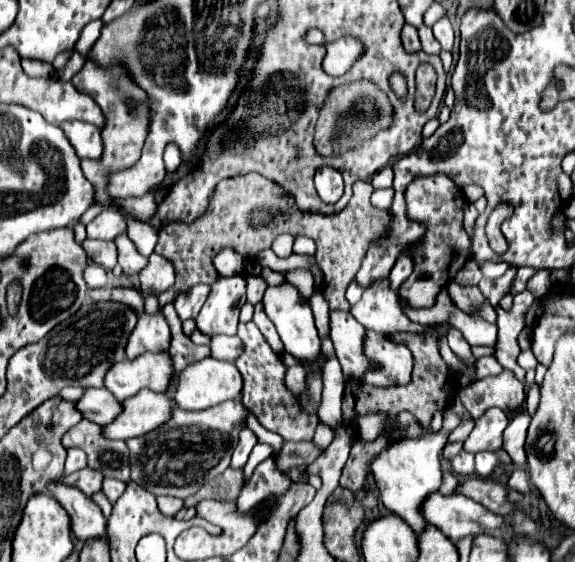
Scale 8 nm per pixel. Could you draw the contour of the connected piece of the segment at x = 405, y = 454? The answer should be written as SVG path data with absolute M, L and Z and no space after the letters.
M444 412L443 426L436 434L422 436L422 438L410 438L410 440L398 440L390 444L372 464L370 470L376 478L380 498L384 506L400 516L416 534L424 532L428 522L422 516L422 504L424 500L438 492L442 486L442 468L440 468L440 452L448 440L448 435L461 423L461 419L454 412Z

